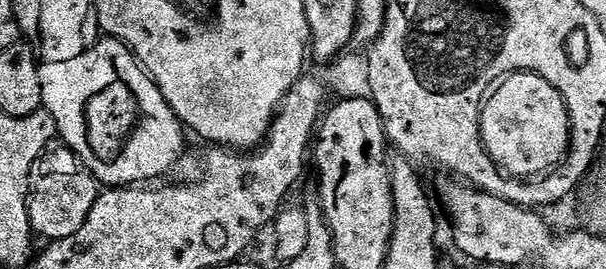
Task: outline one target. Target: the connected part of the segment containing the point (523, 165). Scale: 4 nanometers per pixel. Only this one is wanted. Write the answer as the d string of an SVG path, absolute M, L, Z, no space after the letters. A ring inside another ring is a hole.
M532 73L512 74L494 88L483 103L481 130L490 157L505 173L523 180L549 173L570 149L570 117L563 97Z

